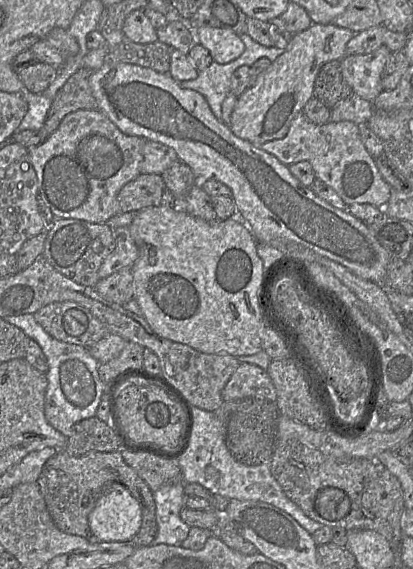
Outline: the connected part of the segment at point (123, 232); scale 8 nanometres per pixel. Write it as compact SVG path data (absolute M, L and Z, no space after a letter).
M128 226L113 228L113 236L115 249L100 266L98 271L100 279L125 267L131 267L139 256L139 249L131 237Z

